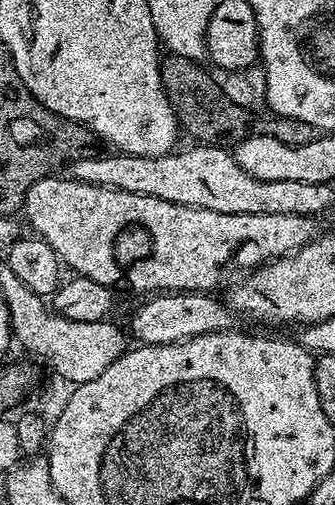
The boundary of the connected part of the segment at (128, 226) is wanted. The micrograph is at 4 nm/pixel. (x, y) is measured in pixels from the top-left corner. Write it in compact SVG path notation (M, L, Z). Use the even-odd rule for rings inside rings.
M48 177L37 181L27 191L25 212L35 230L32 232L45 240L59 254L60 260L72 267L75 275L84 275L89 277L89 281L97 281L97 285L112 289L151 291L147 293L215 293L218 287L226 288L240 273L250 273L264 263L300 251L317 234L316 220L306 215L213 213L213 209L197 209L173 201L161 201L161 197L125 193L70 177L59 178Z

